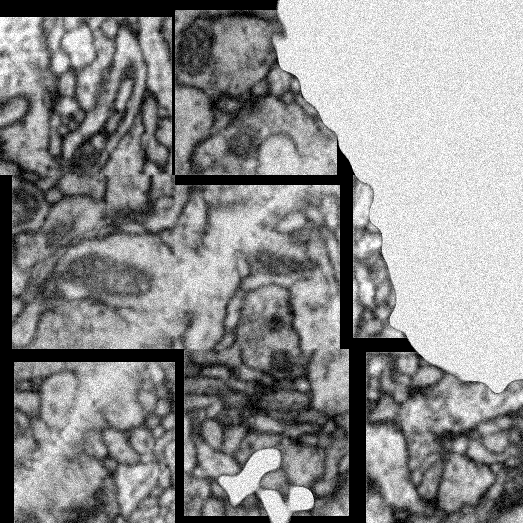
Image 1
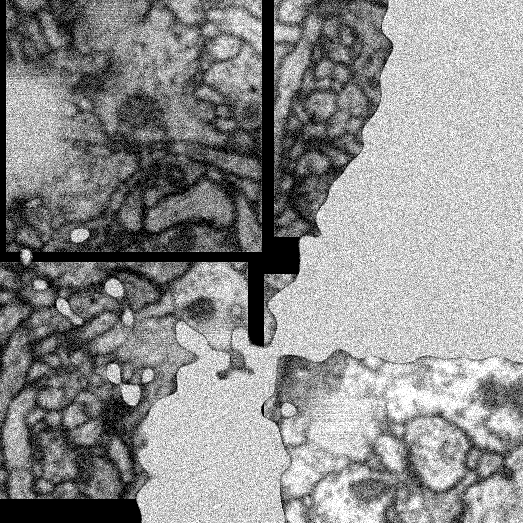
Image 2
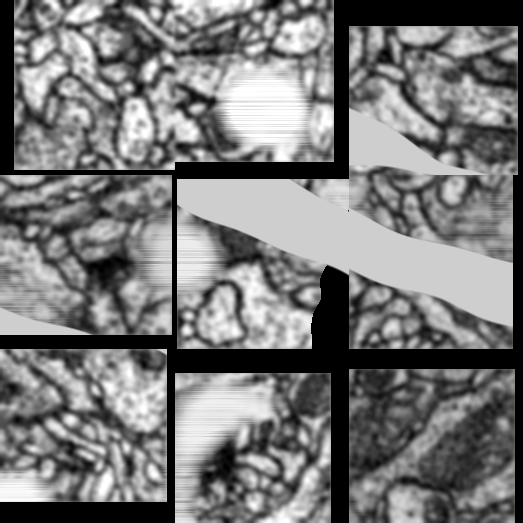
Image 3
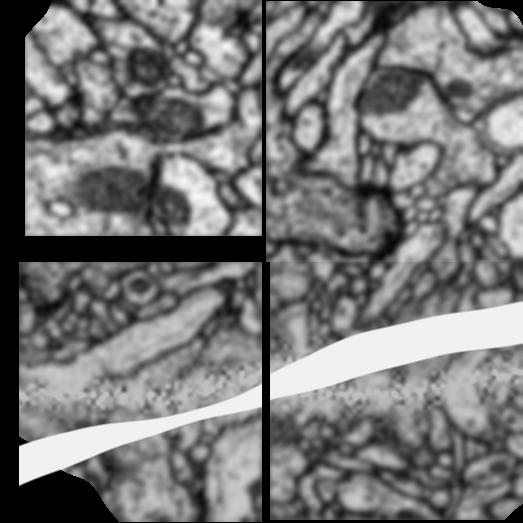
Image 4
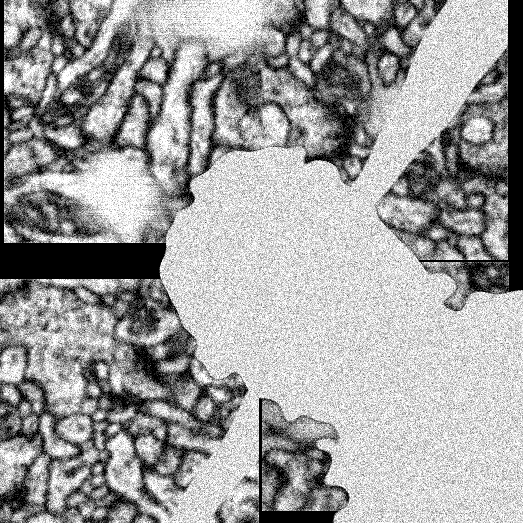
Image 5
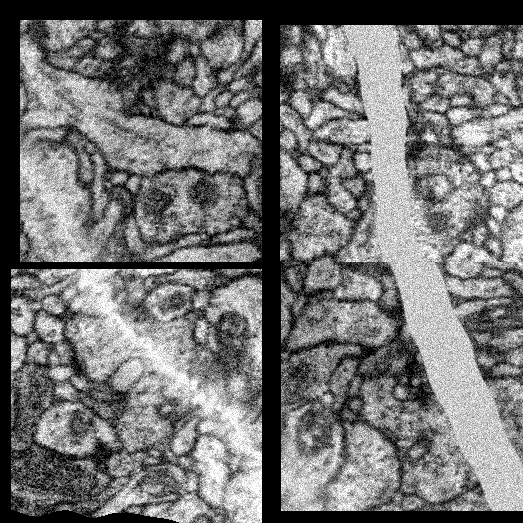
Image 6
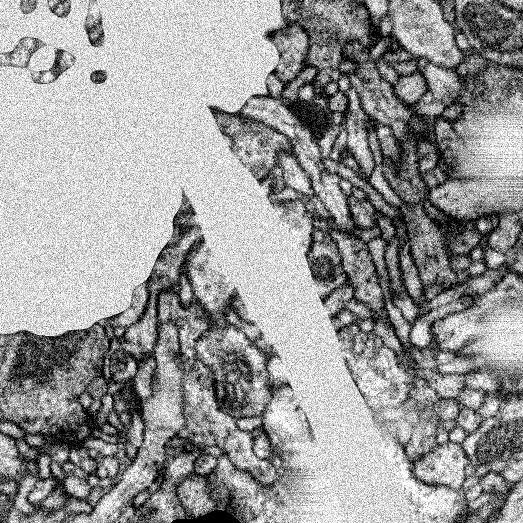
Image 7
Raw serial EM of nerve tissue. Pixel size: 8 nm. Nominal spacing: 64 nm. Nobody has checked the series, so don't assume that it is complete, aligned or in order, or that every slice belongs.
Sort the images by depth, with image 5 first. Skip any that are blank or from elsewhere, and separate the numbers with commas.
5, 1, 6, 4, 7, 3, 2

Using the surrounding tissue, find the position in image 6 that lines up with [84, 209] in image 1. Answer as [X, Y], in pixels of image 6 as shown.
[315, 369]

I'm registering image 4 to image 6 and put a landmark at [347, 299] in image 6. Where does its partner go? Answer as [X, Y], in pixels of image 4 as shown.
[250, 142]

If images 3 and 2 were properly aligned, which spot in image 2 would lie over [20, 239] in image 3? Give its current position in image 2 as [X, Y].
[65, 290]

